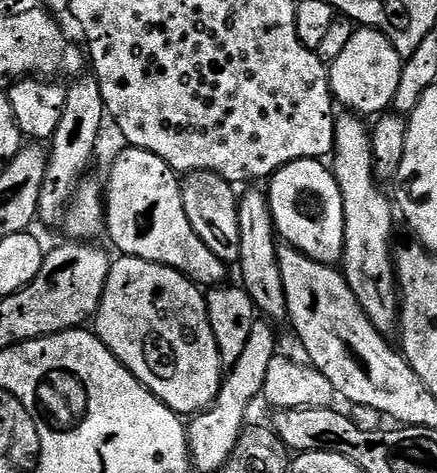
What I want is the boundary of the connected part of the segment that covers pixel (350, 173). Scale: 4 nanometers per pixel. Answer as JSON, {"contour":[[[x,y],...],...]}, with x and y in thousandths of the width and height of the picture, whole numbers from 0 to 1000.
{"contour":[[[780,239],[767,252],[767,290],[757,321],[757,359],[776,400],[785,408],[785,450],[789,452],[789,537],[785,541],[785,579],[803,603],[831,662],[858,687],[858,696],[874,708],[890,712],[911,698],[918,672],[918,628],[908,603],[908,577],[904,571],[904,522],[899,514],[899,455],[904,463],[904,438],[890,421],[870,404],[867,385],[854,364],[851,290],[838,254],[815,239]]]}

